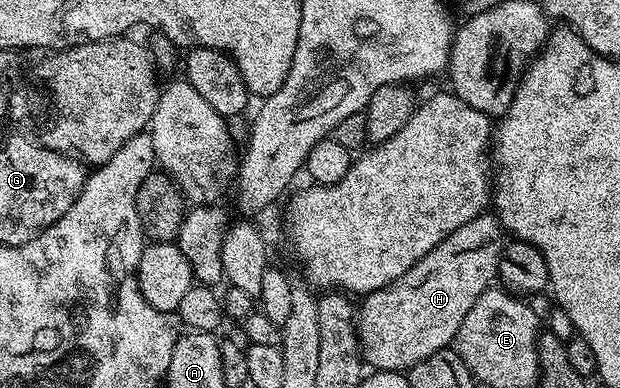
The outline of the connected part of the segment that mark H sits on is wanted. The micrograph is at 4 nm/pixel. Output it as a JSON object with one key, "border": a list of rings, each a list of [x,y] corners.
{"border":[[[496,213],[480,214],[463,228],[455,228],[399,280],[364,295],[357,310],[362,359],[370,362],[373,370],[405,372],[419,360],[446,349],[456,339],[471,304],[494,285],[502,245],[503,231]]]}

